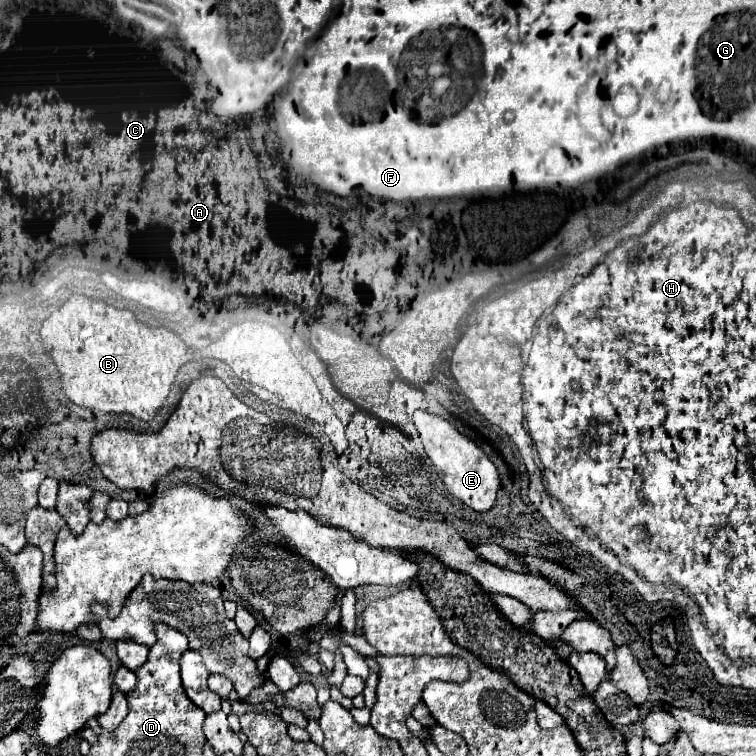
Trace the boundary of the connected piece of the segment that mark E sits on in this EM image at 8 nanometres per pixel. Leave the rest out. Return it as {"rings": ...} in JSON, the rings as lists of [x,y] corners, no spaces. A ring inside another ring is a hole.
{"rings":[[[414,411],[412,421],[416,421],[416,427],[408,427],[404,433],[412,441],[422,443],[426,455],[430,457],[434,469],[438,471],[438,477],[442,479],[442,483],[450,491],[450,495],[454,499],[458,499],[460,503],[464,503],[466,507],[470,507],[472,511],[484,513],[484,511],[492,509],[496,495],[498,495],[498,487],[500,487],[500,475],[498,475],[496,465],[488,459],[488,455],[472,439],[462,435],[450,421],[446,421],[438,415],[430,415],[430,413],[422,415],[422,411]],[[422,421],[430,423],[430,427],[422,427]]]}

